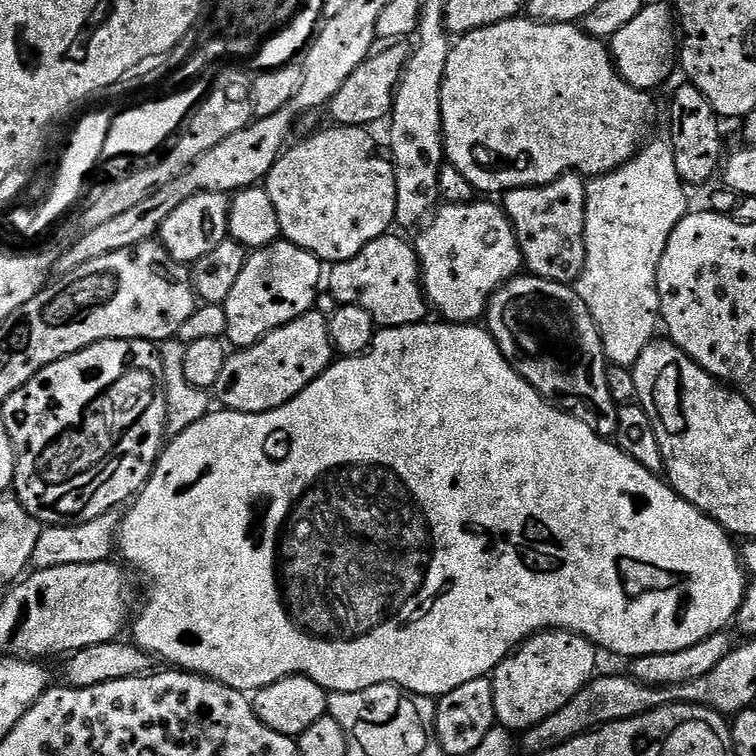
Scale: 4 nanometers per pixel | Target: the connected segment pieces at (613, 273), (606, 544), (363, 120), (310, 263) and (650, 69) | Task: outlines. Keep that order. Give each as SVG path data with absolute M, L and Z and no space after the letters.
M649 139L640 151L621 168L607 172L605 176L593 176L586 184L586 266L574 285L576 292L586 302L590 318L600 331L604 355L609 365L631 368L642 358L642 350L657 339L656 327L661 327L660 299L658 298L658 266L662 254L674 234L674 226L688 215L690 205L686 185L681 180L674 162L672 142Z
M432 323L381 328L373 338L371 348L364 355L346 356L329 364L317 380L310 382L310 386L306 386L306 390L302 390L280 408L269 412L212 410L201 420L194 422L194 426L190 426L185 432L175 433L167 441L160 459L156 461L156 469L152 472L151 478L131 501L127 509L129 512L123 513L118 533L118 552L124 555L123 563L133 573L140 572L145 586L148 587L148 601L145 602L136 625L134 625L135 620L131 625L131 628L133 627L131 639L141 651L148 653L152 658L161 656L168 663L165 665L173 669L209 676L211 680L222 682L245 694L260 692L266 686L274 686L274 682L287 676L308 676L329 693L357 692L379 684L397 684L399 688L419 696L439 698L450 694L450 690L458 690L458 686L466 686L466 682L491 677L496 667L507 656L512 655L519 645L529 640L531 636L535 636L537 632L549 630L576 632L596 645L597 649L604 651L605 648L616 656L635 658L650 654L670 654L674 650L686 650L686 646L698 646L702 638L710 638L710 634L725 631L729 627L727 624L736 620L736 611L744 601L746 573L742 567L741 557L738 555L737 545L732 545L733 537L724 531L724 527L718 521L712 520L704 512L698 511L693 504L682 499L672 489L667 479L646 470L646 466L634 462L634 458L626 455L619 444L598 435L594 429L586 426L586 422L574 418L570 413L561 410L559 406L545 400L538 390L534 390L534 386L527 384L513 370L512 363L500 353L500 347L497 346L491 332L476 324Z
M392 42L373 51L372 55L362 62L362 66L358 66L358 70L354 70L354 74L346 78L342 90L338 90L338 94L334 94L334 98L326 105L326 112L332 115L333 125L346 128L373 126L372 124L379 120L387 121L391 117L392 98L396 94L396 87L400 85L400 76L410 55L409 45L406 45L404 42Z
M283 238L268 248L253 251L246 266L242 266L242 275L238 277L238 282L234 282L234 290L230 290L223 304L226 310L227 343L236 350L254 346L266 334L294 322L302 314L313 311L317 307L317 296L321 292L322 262L314 254L288 243Z
M645 3L644 8L618 34L610 38L610 51L620 77L641 90L656 90L678 68L678 20L673 9L664 4Z

